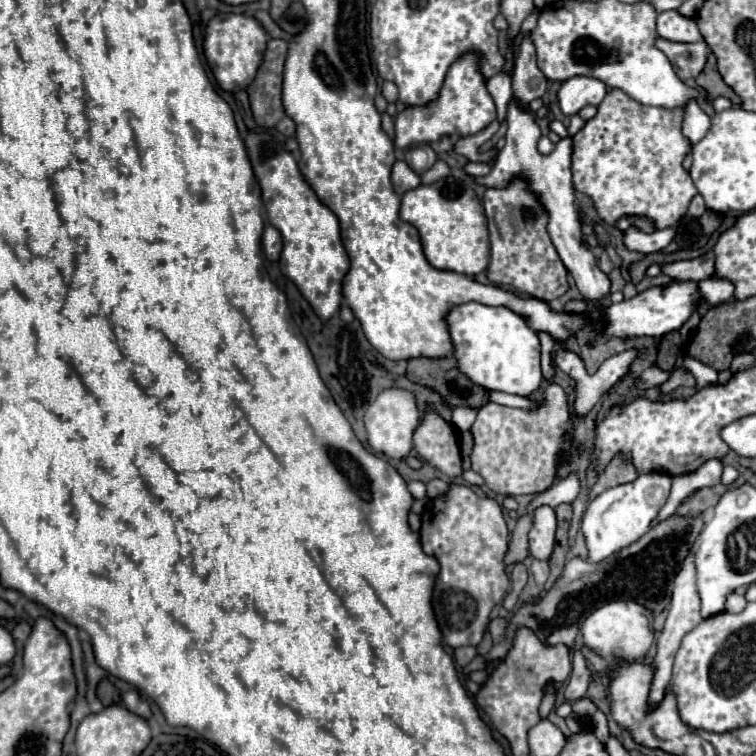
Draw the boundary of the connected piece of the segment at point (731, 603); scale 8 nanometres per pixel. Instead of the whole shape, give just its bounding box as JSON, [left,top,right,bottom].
[725,594,747,612]

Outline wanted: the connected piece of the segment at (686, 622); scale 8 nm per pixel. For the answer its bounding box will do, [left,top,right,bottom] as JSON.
[649,550,701,704]

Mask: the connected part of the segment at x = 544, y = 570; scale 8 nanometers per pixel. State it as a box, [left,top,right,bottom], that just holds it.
[531,559,550,586]

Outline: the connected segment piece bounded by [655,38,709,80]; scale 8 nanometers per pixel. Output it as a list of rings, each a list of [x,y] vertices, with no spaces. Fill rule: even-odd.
[[[657,38],[657,48],[669,58],[675,74],[681,80],[691,80],[695,78],[707,60],[709,48],[705,42],[695,42],[695,44],[679,44],[679,42],[669,42],[663,38]]]

